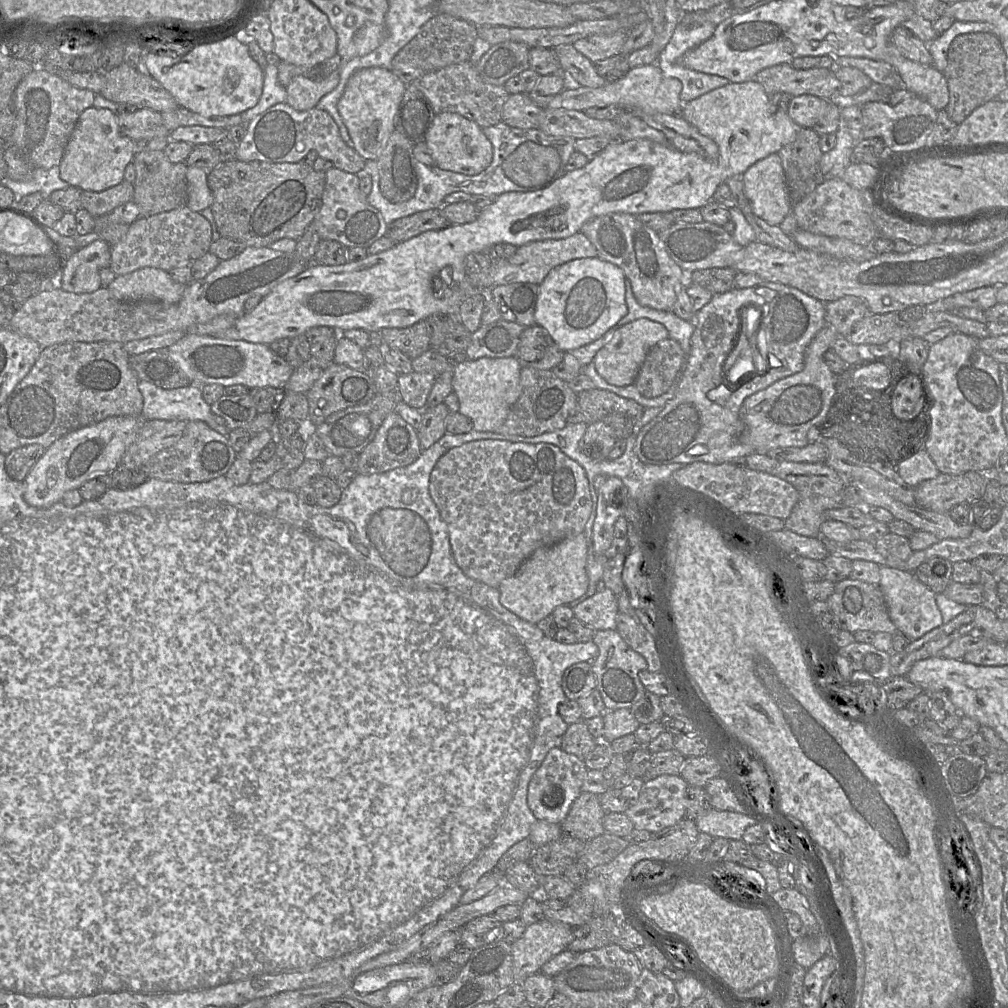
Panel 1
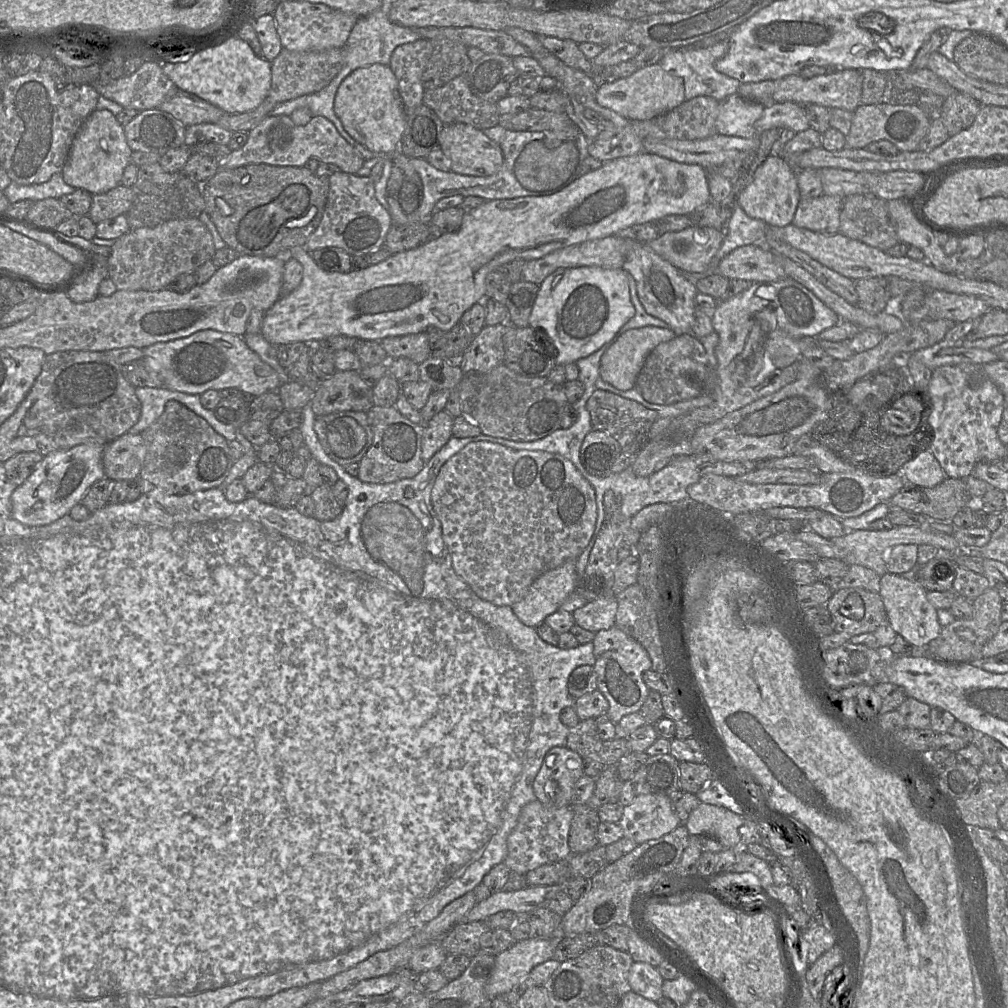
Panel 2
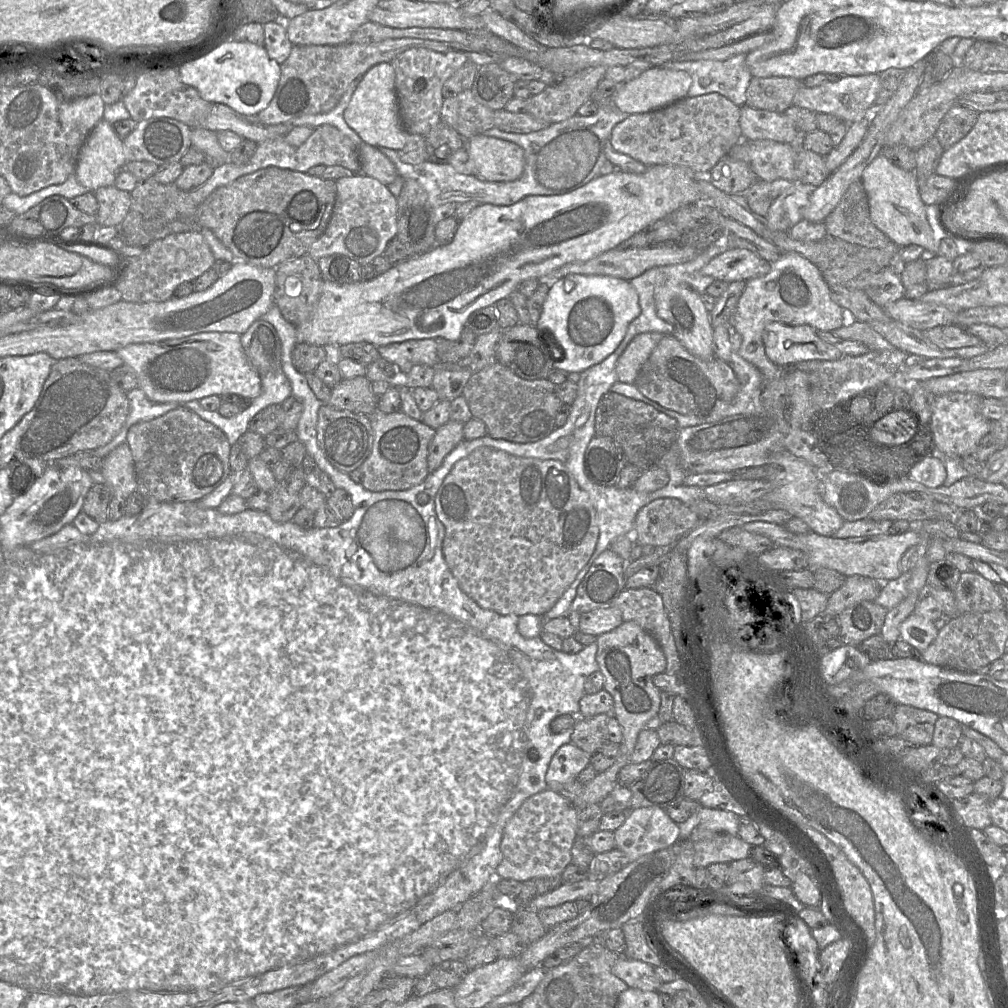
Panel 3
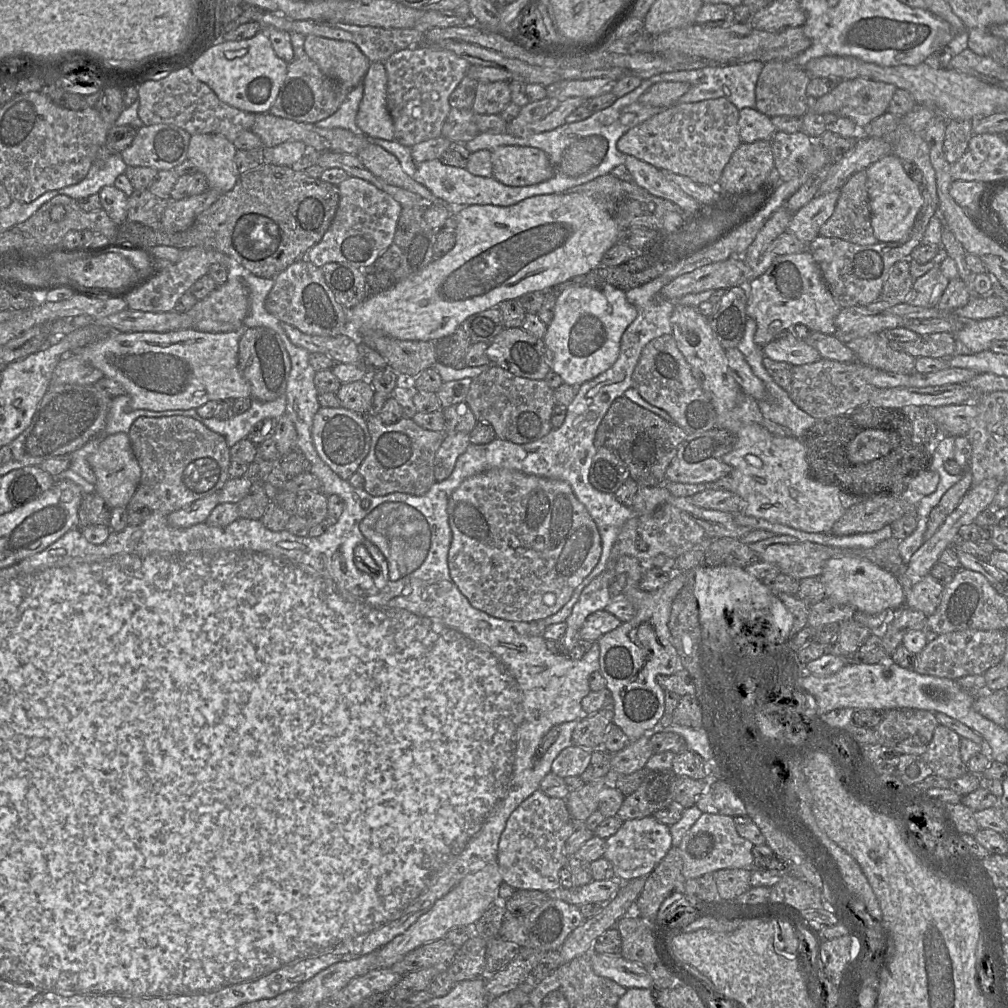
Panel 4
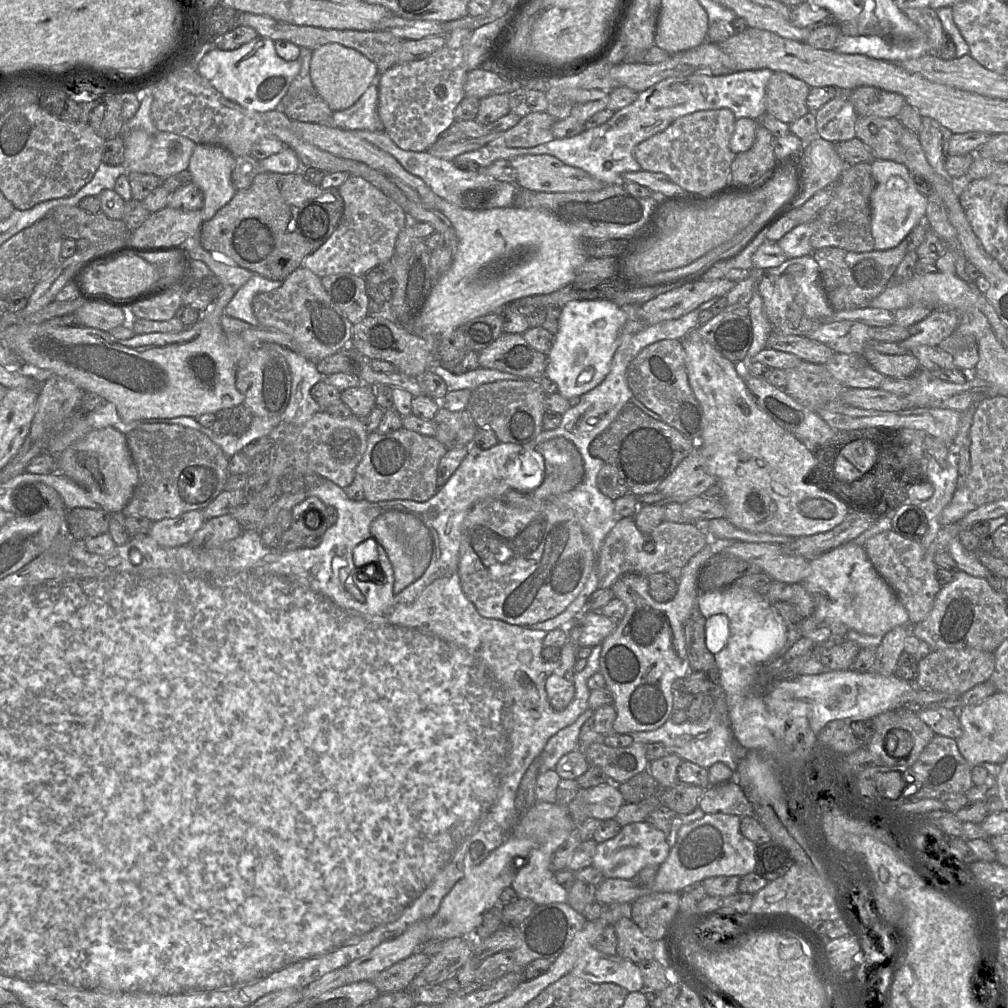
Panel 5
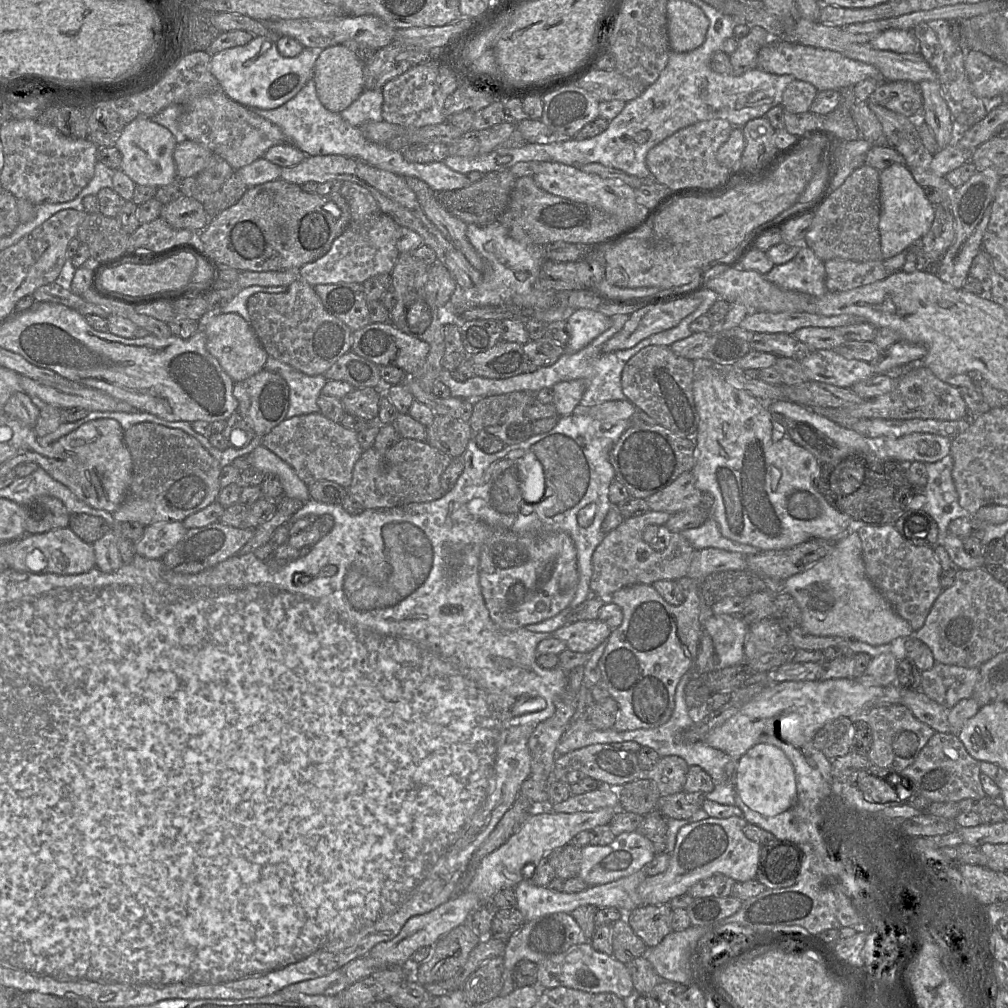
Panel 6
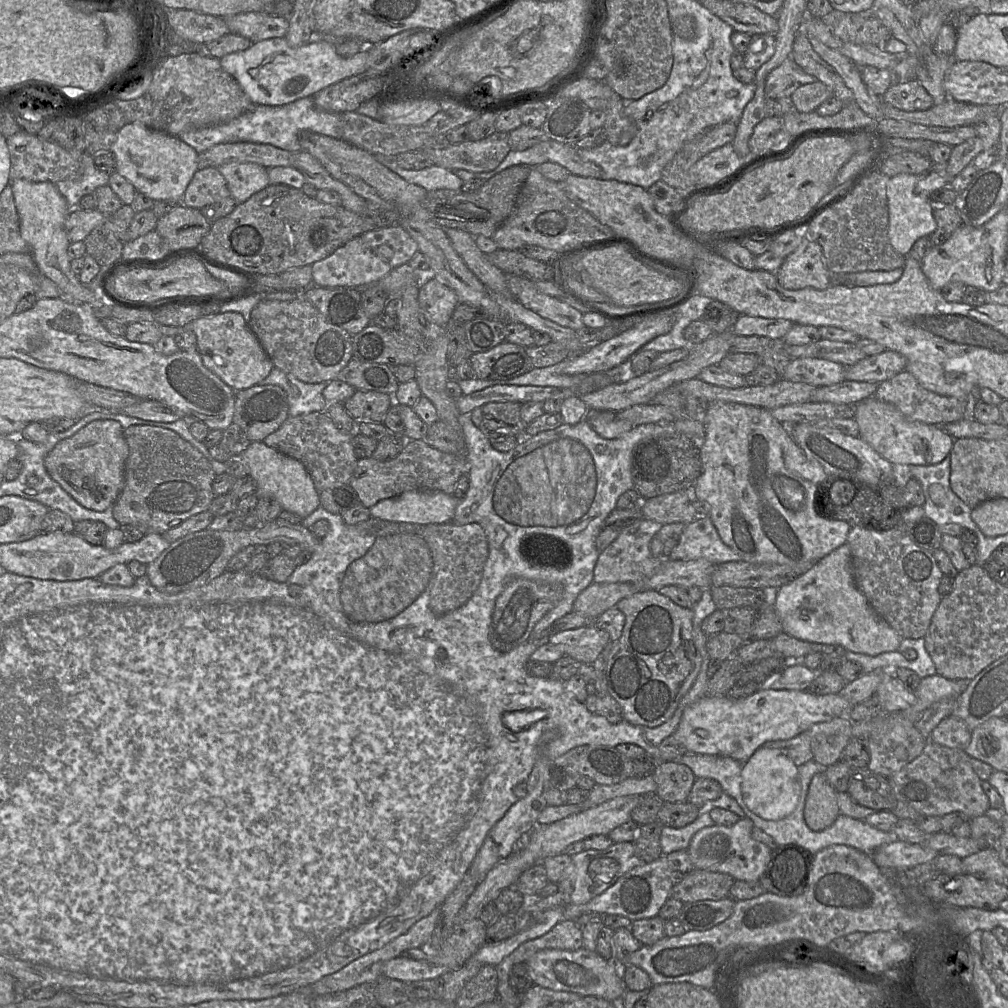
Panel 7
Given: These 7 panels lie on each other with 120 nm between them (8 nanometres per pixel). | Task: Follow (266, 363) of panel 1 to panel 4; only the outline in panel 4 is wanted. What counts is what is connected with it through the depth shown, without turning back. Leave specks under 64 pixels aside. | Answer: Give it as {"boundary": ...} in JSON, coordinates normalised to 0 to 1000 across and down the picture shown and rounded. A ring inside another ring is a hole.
{"boundary":[[[192,326],[177,327],[165,330],[156,329],[134,329],[134,330],[110,330],[97,336],[69,351],[77,352],[82,358],[99,367],[103,374],[117,379],[129,395],[130,407],[150,407],[155,409],[165,407],[187,407],[195,406],[207,398],[224,398],[249,393],[249,384],[237,367],[237,337],[238,329],[206,330]]]}

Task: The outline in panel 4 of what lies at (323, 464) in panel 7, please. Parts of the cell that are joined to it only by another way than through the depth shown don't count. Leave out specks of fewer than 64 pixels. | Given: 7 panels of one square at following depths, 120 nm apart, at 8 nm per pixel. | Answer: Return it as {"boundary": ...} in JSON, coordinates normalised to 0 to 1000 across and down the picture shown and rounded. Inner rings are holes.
{"boundary":[[[317,404],[311,416],[310,436],[316,453],[341,476],[354,468],[368,440],[363,413],[340,404]]]}

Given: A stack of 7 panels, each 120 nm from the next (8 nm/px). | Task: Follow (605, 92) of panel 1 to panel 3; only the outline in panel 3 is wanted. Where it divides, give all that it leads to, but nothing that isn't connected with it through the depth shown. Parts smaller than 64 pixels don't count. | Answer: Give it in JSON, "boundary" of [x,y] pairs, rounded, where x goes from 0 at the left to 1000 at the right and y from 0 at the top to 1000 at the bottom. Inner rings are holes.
{"boundary":[[[645,65],[632,77],[612,82],[607,100],[624,114],[645,111],[681,97],[686,82],[679,70]]]}

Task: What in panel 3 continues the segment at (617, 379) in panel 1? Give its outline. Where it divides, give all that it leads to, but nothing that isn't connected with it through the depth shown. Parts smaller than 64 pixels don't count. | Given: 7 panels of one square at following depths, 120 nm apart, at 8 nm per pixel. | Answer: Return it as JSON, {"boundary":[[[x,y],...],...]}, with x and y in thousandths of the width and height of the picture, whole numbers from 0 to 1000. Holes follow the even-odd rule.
{"boundary":[[[653,329],[631,332],[612,357],[613,379],[629,381],[636,364],[659,333]]]}

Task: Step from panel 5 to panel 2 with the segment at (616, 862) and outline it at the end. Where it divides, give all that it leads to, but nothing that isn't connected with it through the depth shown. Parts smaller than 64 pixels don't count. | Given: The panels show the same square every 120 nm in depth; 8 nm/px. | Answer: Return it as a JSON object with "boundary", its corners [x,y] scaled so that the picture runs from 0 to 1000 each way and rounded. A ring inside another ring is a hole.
{"boundary":[[[656,788],[632,789],[625,799],[619,801],[613,816],[619,830],[633,838],[653,832],[676,817],[667,793]]]}

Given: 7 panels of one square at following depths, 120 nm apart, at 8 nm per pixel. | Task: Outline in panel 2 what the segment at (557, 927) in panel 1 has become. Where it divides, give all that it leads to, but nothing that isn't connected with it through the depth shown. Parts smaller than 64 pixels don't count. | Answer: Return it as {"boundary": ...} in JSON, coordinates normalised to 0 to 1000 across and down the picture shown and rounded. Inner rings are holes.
{"boundary":[[[525,931],[493,946],[481,978],[485,991],[512,981],[533,957],[548,951],[553,933]]]}

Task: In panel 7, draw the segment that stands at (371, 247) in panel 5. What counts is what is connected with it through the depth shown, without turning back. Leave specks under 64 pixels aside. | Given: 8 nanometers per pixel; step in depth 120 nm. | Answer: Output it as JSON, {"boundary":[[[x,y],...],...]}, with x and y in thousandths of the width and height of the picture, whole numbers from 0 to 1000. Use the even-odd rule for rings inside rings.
{"boundary":[[[352,235],[310,265],[310,283],[318,286],[362,285],[388,269],[387,263],[373,254]]]}

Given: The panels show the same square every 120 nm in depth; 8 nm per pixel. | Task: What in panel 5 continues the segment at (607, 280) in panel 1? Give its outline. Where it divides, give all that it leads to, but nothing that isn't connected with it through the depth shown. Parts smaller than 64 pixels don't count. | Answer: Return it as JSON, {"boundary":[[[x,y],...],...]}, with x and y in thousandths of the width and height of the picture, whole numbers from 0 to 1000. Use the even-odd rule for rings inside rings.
{"boundary":[[[602,297],[568,298],[557,307],[551,339],[543,351],[541,373],[552,380],[553,388],[562,396],[575,394],[593,383],[606,366],[608,353],[614,343],[616,325],[622,312]]]}

